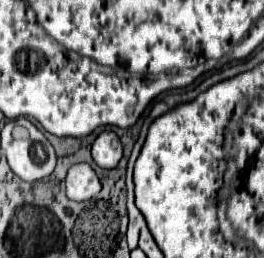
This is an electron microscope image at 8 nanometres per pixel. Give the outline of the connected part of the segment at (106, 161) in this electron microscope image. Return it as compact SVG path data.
M102 131L92 143L92 157L96 165L104 169L114 169L122 159L122 143L114 131Z

